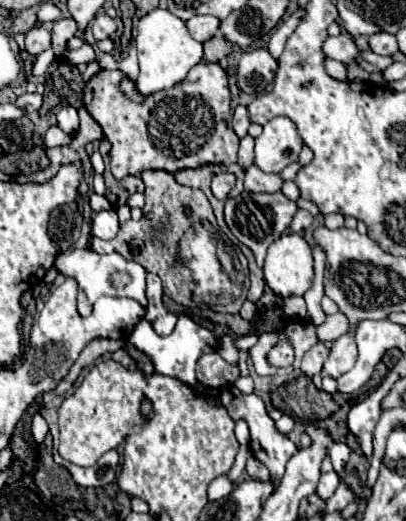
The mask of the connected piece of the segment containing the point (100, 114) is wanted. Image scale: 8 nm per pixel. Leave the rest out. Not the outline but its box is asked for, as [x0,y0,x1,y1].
[85,63,239,181]

